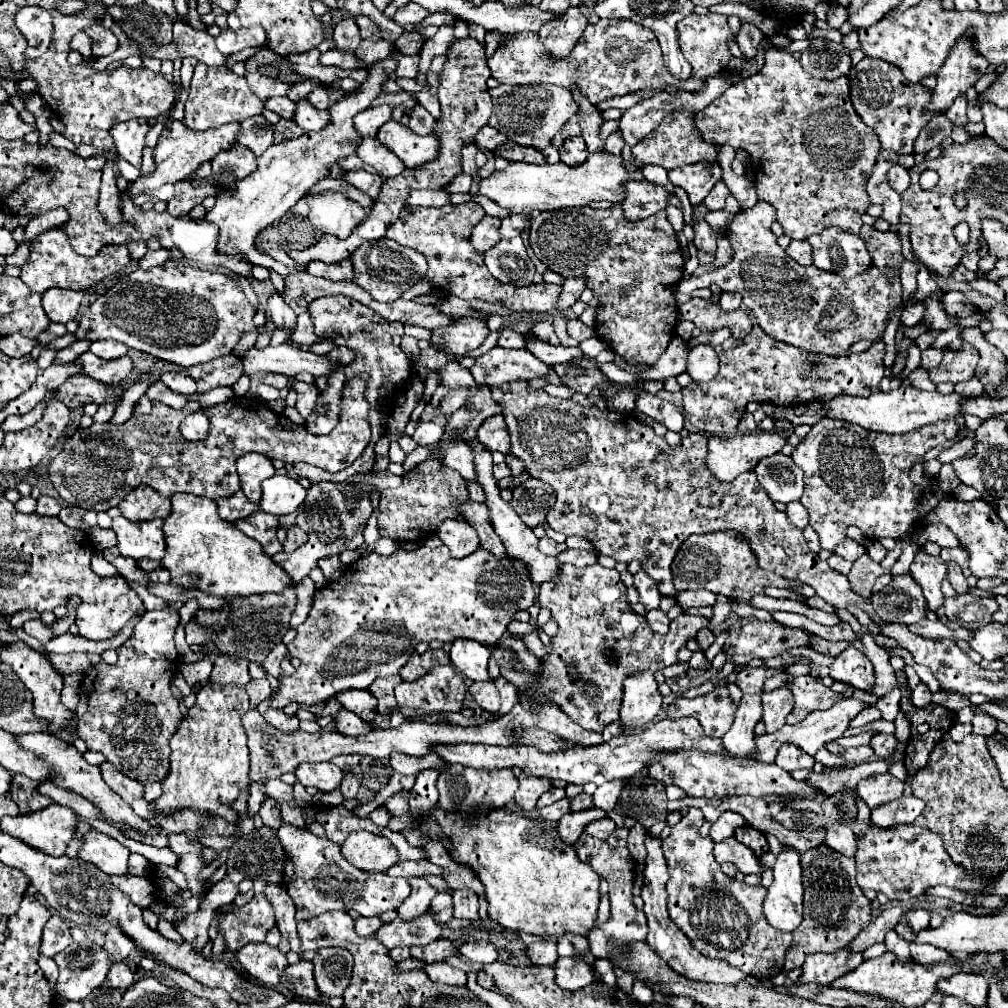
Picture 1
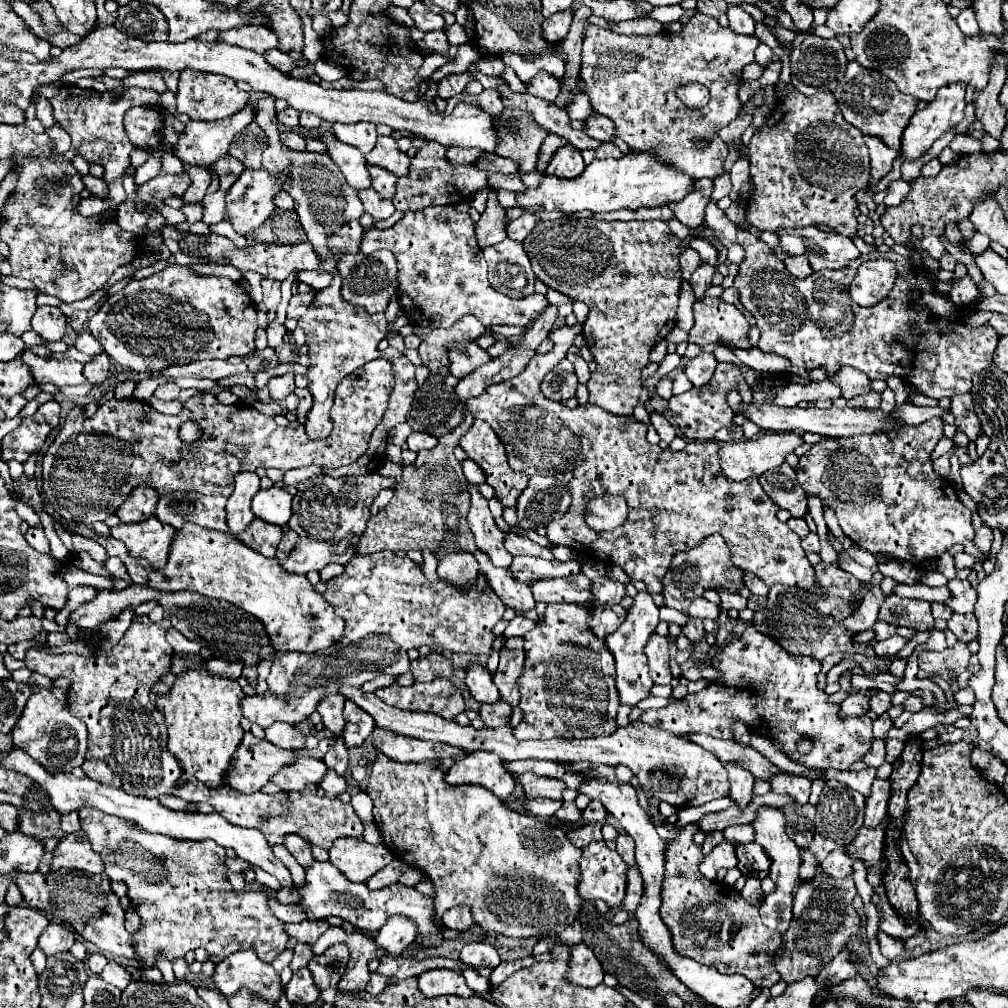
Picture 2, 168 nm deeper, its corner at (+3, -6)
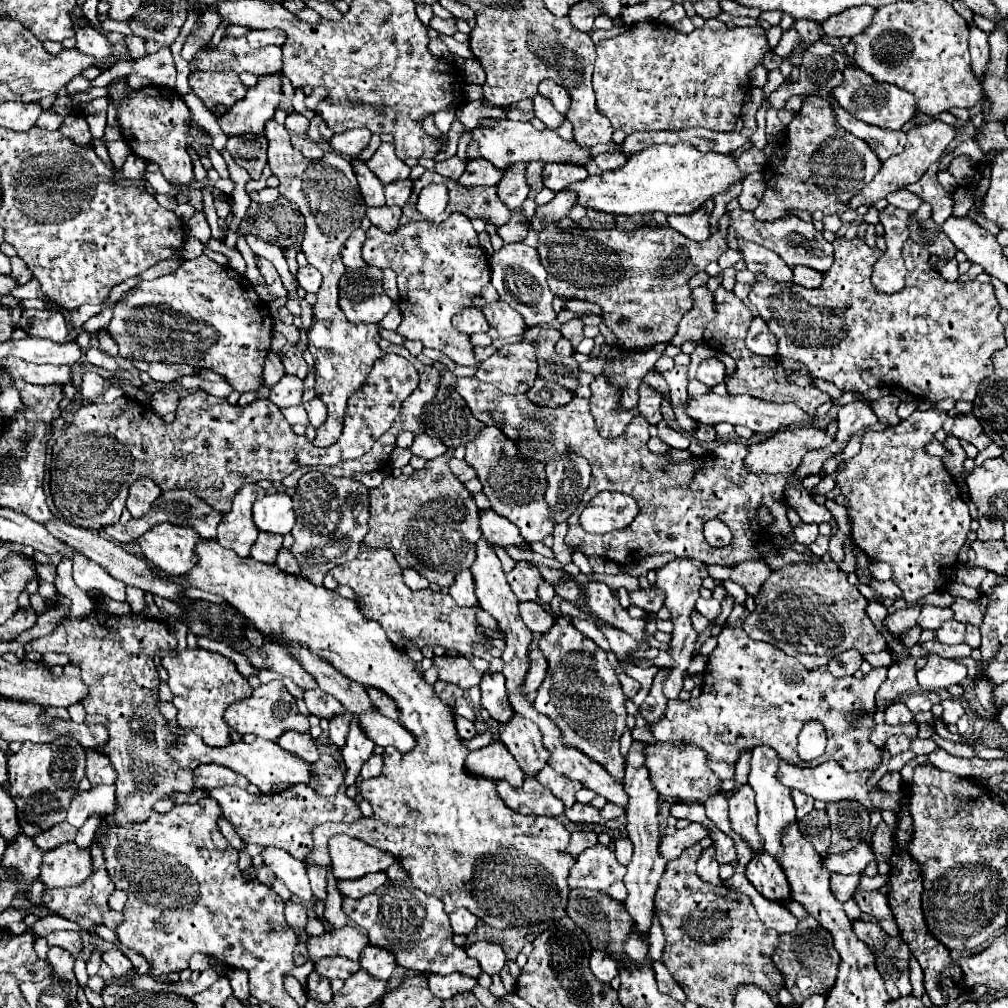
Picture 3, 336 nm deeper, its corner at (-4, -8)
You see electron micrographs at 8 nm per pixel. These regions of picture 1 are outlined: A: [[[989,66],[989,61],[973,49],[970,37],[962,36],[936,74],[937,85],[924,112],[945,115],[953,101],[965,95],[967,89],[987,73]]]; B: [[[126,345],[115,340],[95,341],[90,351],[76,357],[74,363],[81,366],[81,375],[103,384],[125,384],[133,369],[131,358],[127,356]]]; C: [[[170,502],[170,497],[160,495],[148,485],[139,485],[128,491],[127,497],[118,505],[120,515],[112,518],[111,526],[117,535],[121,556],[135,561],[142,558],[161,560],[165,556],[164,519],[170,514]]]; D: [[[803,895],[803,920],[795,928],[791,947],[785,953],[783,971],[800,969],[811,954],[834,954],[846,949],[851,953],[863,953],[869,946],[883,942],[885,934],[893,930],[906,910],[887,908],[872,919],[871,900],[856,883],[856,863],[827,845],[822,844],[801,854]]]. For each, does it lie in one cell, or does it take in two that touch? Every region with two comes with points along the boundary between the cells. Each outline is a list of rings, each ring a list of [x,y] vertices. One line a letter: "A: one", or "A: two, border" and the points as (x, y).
A: one
B: two, border (89, 351), (104, 360), (125, 355)
C: two, border (120, 515), (133, 521), (153, 518), (163, 519)
D: two, border (872, 919), (858, 934), (846, 948)

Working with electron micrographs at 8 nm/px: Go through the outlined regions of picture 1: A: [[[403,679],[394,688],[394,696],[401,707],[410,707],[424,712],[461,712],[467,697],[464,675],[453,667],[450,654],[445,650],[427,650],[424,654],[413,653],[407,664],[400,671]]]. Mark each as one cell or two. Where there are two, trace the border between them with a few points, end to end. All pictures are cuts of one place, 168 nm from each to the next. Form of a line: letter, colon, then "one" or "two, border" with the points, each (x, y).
A: two, border (451, 665), (434, 665), (418, 678), (403, 681)

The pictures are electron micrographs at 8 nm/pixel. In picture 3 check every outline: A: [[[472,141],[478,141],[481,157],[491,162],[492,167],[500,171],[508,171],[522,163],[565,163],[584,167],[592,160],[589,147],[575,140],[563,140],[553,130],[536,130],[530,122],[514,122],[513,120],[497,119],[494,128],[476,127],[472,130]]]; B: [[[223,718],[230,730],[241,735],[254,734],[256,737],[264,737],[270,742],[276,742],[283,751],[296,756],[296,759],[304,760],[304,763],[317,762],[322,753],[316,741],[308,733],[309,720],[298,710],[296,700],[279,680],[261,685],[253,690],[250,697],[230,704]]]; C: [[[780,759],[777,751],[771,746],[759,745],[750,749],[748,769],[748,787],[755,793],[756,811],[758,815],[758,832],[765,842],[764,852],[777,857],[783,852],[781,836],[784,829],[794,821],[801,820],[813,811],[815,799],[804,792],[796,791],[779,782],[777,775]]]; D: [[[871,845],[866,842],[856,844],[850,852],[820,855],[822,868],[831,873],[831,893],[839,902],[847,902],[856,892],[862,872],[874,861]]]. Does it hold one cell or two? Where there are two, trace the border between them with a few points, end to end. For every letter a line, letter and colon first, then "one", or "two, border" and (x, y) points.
A: one
B: two, border (307, 733), (294, 730), (285, 731), (276, 741)
C: two, border (792, 789), (791, 796), (795, 806), (796, 820)
D: two, border (831, 875), (839, 873), (858, 874), (860, 876)

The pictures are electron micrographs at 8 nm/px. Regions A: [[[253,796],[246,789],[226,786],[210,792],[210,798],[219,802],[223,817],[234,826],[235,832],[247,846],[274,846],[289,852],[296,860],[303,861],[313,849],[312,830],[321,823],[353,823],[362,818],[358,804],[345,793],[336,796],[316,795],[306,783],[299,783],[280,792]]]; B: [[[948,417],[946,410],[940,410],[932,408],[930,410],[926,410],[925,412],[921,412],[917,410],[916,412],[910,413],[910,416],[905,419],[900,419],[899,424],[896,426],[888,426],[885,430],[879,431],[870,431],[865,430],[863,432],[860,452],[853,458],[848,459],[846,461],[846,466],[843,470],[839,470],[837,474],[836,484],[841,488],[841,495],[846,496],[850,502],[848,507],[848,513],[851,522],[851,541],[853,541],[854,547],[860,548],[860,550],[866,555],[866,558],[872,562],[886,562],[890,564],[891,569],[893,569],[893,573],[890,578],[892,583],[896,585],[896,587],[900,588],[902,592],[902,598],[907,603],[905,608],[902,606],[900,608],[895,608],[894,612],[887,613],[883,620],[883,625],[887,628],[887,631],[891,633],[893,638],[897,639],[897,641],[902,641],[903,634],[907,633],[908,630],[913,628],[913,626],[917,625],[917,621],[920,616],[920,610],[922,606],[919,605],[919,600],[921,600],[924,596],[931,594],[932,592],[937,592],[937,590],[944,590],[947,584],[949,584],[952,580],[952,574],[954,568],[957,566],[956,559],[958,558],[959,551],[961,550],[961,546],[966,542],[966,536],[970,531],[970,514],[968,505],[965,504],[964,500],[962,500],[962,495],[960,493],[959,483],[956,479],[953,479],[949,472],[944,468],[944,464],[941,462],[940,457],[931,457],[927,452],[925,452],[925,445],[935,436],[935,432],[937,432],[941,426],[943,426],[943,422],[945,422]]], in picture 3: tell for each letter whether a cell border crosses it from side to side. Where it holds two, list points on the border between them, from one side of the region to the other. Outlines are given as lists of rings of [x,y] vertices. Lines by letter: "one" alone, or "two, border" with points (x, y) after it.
A: one
B: one

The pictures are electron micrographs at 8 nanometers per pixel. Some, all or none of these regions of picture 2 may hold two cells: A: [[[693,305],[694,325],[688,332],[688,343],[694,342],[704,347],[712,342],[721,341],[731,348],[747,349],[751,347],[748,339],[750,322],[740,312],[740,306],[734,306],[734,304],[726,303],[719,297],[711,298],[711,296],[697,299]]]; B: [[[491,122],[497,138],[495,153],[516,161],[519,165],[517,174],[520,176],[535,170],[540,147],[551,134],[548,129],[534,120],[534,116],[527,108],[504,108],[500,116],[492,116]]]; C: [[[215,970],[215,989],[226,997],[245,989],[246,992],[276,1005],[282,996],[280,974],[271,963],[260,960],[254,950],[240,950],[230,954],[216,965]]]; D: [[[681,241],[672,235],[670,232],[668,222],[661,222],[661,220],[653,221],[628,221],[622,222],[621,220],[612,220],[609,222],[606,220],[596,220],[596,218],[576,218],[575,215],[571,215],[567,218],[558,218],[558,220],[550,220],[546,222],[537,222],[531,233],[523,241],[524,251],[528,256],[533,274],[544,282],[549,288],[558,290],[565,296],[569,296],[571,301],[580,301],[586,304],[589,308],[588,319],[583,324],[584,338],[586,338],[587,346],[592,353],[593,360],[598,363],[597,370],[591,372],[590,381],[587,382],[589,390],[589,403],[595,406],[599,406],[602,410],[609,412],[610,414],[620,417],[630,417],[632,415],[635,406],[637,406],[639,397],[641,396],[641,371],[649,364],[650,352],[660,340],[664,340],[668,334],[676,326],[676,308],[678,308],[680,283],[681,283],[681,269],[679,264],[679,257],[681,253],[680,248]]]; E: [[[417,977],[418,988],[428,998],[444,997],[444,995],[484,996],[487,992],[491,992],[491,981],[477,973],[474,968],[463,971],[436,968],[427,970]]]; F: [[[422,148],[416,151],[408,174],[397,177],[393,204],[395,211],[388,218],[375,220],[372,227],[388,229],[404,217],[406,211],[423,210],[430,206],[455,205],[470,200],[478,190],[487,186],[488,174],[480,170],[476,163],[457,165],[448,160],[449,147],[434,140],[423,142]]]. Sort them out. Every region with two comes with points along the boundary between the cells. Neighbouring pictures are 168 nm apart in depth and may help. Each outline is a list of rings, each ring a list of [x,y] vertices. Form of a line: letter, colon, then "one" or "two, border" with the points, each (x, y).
A: one
B: one
C: one
D: one
E: two, border (461, 971), (465, 983), (475, 994)
F: one

